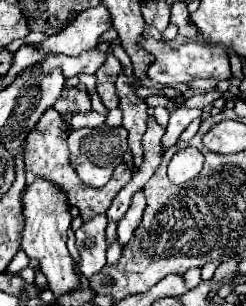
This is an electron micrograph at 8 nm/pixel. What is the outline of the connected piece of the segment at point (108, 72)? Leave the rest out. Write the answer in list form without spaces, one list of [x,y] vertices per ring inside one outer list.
[[[108,52],[106,62],[96,72],[96,92],[108,110],[118,108],[118,96],[114,90],[114,82],[116,82],[116,76],[120,70],[122,70],[122,64],[118,62],[118,58],[112,52]]]

